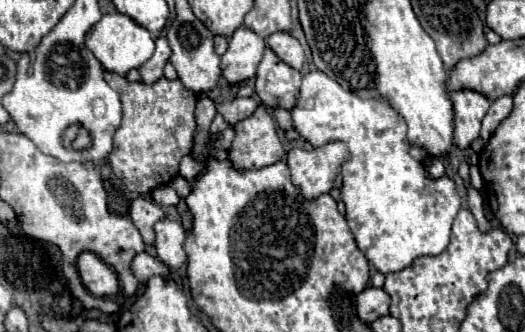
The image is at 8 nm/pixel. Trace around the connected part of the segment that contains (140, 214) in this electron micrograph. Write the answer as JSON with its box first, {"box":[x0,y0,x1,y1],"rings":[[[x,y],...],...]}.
{"box":[130,198,164,244],"rings":[[[136,198],[130,206],[130,218],[136,224],[136,228],[140,230],[142,238],[146,244],[154,244],[154,230],[152,226],[164,216],[162,208],[158,204],[154,204],[152,200],[144,200],[144,198]]]}

